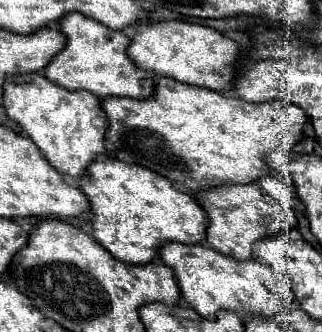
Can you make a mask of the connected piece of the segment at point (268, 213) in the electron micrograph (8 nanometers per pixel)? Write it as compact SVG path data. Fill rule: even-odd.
M259 184L247 186L223 186L221 190L199 192L197 202L207 210L209 228L207 228L207 244L221 254L251 260L255 242L263 238L271 238L283 232L297 228L297 218L293 212L283 212L281 204L273 200Z

